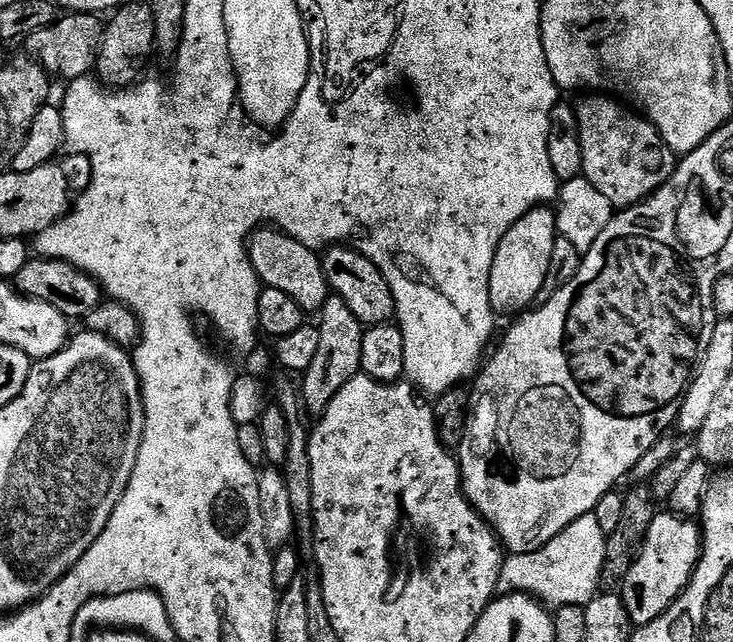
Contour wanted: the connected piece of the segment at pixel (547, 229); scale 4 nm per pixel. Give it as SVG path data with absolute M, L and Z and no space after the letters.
M548 206L532 209L504 235L494 254L494 266L490 270L488 283L490 306L497 317L519 317L536 304L542 282L546 282L546 274L552 265L557 239L556 213Z

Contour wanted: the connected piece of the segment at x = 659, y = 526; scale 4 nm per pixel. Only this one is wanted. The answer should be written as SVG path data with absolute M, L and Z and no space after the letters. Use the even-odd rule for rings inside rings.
M664 510L654 518L654 522L650 522L650 530L644 545L640 547L638 558L618 588L618 594L624 599L626 614L633 625L643 626L654 622L654 618L670 610L694 574L696 564L700 561L701 543L702 528L695 519Z

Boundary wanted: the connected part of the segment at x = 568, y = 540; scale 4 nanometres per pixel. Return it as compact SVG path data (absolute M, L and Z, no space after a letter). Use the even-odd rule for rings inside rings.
M593 513L583 515L540 550L509 555L500 571L499 591L504 594L523 592L525 596L535 596L553 609L566 605L584 607L601 587L606 540L607 535L600 530L596 516Z

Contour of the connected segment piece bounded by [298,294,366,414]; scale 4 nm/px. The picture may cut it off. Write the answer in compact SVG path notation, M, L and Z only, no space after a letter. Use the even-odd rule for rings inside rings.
M335 294L329 295L327 302L320 307L318 319L318 350L314 354L314 362L310 362L310 370L303 373L301 380L304 381L298 384L303 407L313 414L324 412L326 406L334 402L334 394L338 394L350 378L361 375L362 338L366 331L365 325L354 318L350 306Z

